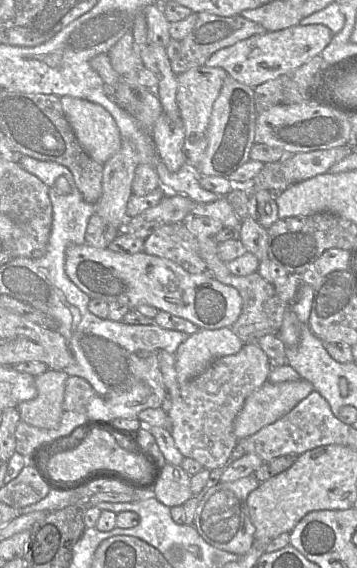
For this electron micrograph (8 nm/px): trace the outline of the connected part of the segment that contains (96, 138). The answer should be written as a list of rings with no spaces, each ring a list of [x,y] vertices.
[[[70,96],[60,97],[60,101],[78,143],[94,161],[103,165],[119,152],[120,130],[105,108]]]

